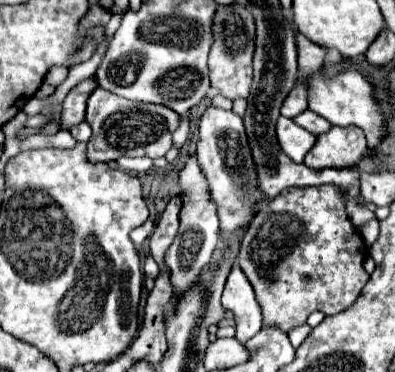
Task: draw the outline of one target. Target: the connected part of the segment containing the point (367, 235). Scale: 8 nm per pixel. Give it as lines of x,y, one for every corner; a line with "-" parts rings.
377,219
367,221
367,223
359,229
359,233
361,233
361,237
365,239
365,245
369,247
369,245
377,239
377,235
379,235
379,221
377,221

